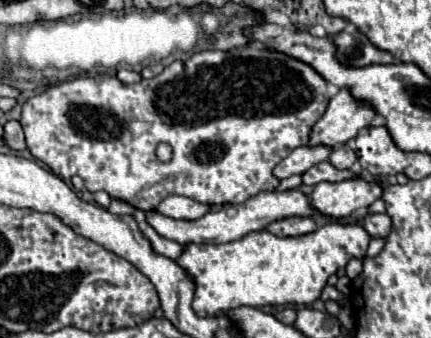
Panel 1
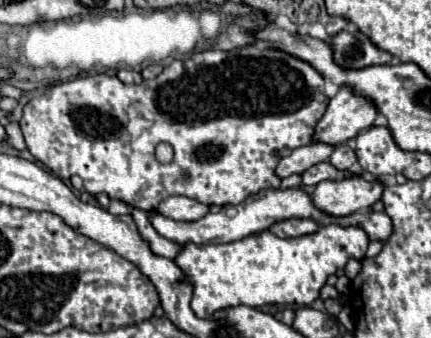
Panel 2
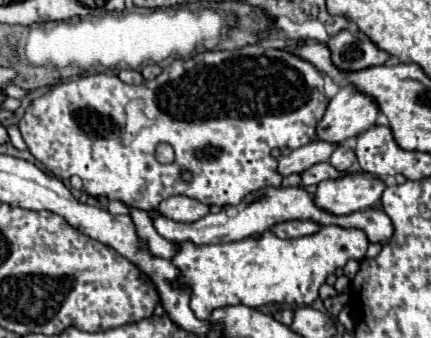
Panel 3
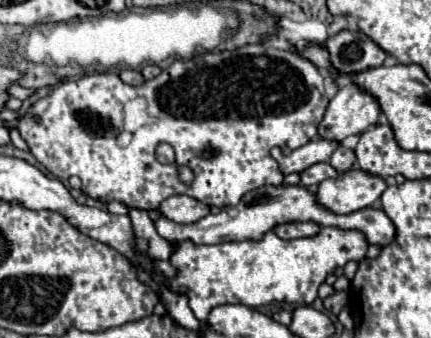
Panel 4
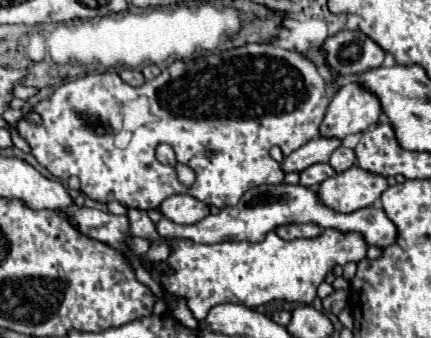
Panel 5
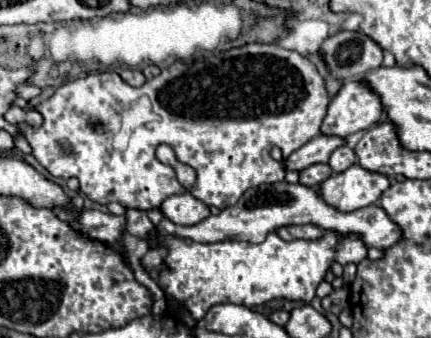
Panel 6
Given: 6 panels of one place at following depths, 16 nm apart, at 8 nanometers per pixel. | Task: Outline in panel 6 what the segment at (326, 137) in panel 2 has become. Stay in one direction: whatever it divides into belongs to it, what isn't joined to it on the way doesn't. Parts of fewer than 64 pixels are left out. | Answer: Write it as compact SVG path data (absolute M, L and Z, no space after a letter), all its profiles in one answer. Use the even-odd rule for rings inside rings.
M346 82L330 100L320 132L324 136L346 138L376 124L380 120L380 114L380 98L368 86L362 82Z

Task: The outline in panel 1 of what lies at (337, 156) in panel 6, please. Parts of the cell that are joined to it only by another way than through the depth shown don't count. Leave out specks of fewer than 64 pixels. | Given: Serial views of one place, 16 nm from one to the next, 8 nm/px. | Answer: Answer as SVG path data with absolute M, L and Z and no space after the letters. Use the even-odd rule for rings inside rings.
M346 144L340 146L340 148L334 148L332 154L330 154L330 164L344 170L344 168L352 168L356 162L356 154L352 148L348 148Z

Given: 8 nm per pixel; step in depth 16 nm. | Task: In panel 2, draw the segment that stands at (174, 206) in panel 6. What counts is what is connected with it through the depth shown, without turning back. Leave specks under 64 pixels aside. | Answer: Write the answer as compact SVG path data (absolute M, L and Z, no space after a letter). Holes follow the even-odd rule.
M168 196L166 200L160 202L158 212L168 218L174 218L174 220L192 222L192 220L202 218L208 212L208 206L200 204L198 200L186 198L186 196Z

